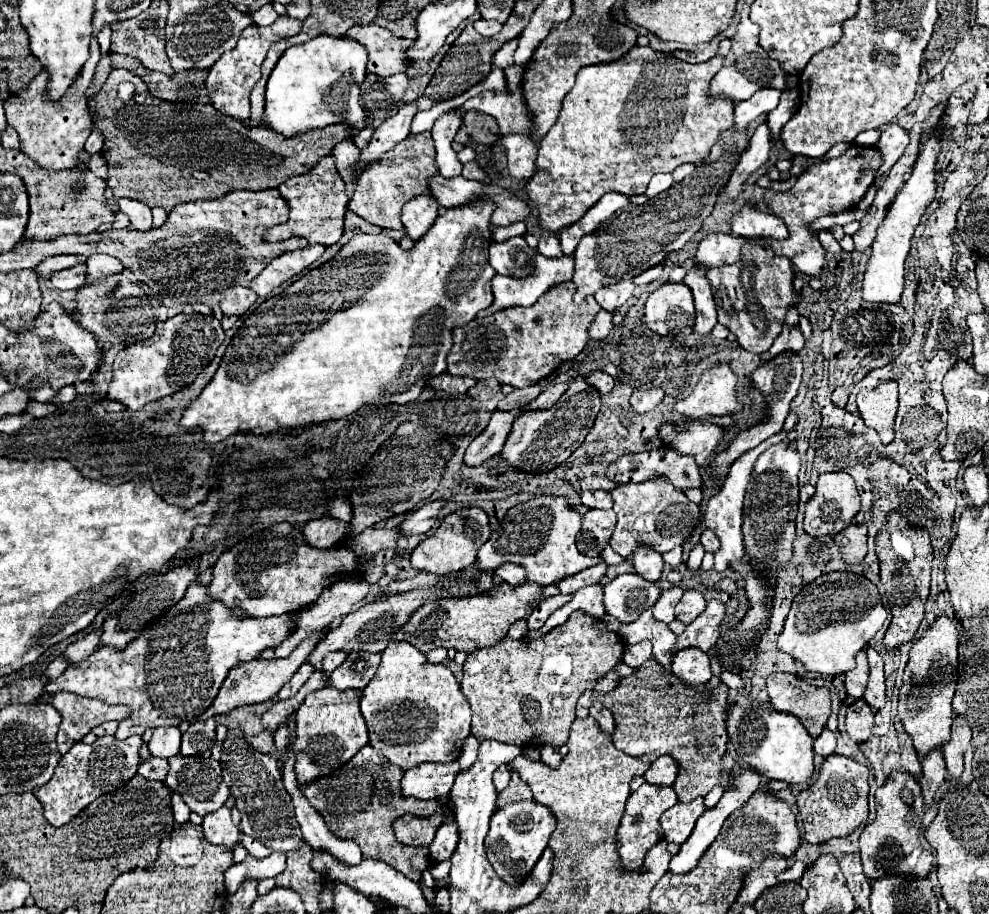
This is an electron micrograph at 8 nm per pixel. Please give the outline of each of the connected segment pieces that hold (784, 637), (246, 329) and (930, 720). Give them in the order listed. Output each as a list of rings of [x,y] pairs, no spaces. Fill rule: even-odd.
[[[830,572],[796,594],[784,630],[778,636],[778,648],[802,662],[808,672],[844,674],[854,668],[854,656],[868,646],[886,618],[888,612],[882,606],[878,588],[870,580],[848,572]]]
[[[488,200],[448,208],[436,218],[432,230],[414,242],[410,250],[400,248],[386,234],[354,234],[332,260],[308,270],[282,294],[268,298],[248,316],[226,348],[210,384],[186,408],[180,426],[184,430],[200,428],[204,442],[222,442],[238,430],[254,434],[284,428],[302,430],[310,424],[354,414],[366,404],[406,404],[416,400],[430,378],[446,372],[446,356],[452,348],[450,330],[468,324],[476,314],[490,316],[512,306],[532,306],[550,286],[572,280],[574,258],[568,254],[560,258],[536,254],[534,272],[524,278],[496,274],[488,264],[492,210],[494,204]]]
[[[942,614],[912,646],[910,660],[904,670],[904,684],[900,688],[898,714],[904,730],[914,740],[918,756],[928,756],[932,750],[940,750],[948,742],[956,680],[958,680],[958,630],[954,622]]]

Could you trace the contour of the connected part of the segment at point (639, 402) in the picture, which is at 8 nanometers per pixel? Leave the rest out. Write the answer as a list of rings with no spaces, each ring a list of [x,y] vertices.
[[[644,384],[644,386],[634,388],[634,392],[630,396],[630,404],[636,412],[650,412],[660,404],[662,398],[664,398],[664,390],[660,386]]]

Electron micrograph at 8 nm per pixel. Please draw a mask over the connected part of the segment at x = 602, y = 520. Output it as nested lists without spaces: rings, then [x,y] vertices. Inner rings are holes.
[[[590,510],[582,516],[582,530],[576,536],[576,546],[586,556],[600,556],[614,530],[614,510]]]

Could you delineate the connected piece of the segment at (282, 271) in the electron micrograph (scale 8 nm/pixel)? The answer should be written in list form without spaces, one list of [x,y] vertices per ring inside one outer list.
[[[322,244],[306,246],[302,250],[292,250],[288,254],[280,254],[280,258],[274,258],[252,282],[250,288],[260,296],[266,298],[274,288],[278,288],[282,282],[290,280],[292,276],[304,272],[314,260],[318,260],[324,252]]]

